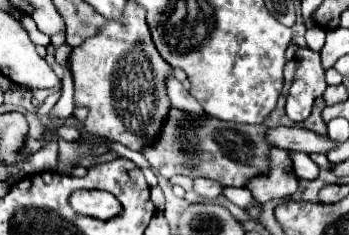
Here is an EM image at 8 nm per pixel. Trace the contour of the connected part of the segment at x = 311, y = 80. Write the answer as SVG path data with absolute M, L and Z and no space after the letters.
M298 49L296 59L300 61L300 65L288 93L286 113L292 121L304 121L312 111L314 99L324 93L326 81L324 69L320 65L320 55L316 51Z

